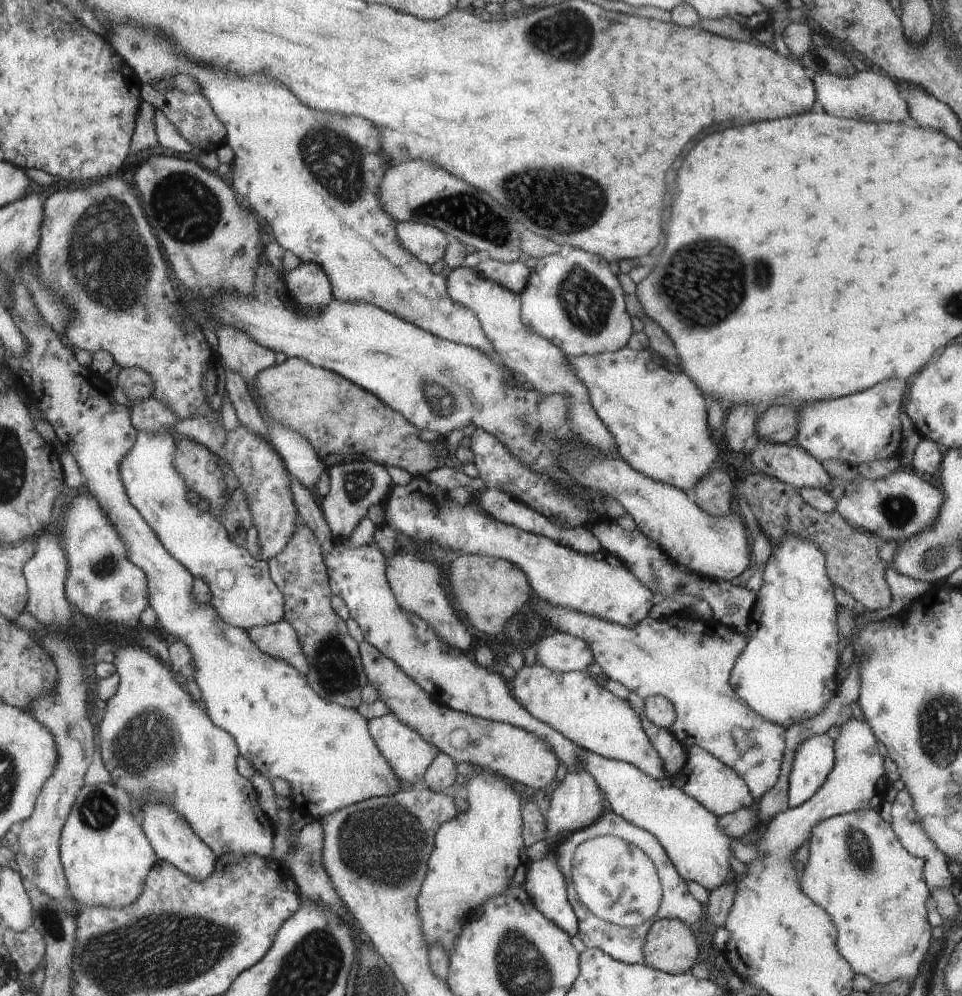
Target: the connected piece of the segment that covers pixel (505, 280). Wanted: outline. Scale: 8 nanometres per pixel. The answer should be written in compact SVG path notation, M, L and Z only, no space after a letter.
M486 256L474 268L477 274L493 280L506 289L521 294L529 279L529 270L520 260L515 263L503 263Z

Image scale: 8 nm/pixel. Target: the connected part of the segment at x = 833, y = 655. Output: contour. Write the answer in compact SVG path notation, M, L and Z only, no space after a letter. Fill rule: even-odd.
M785 535L782 543L772 546L770 558L767 560L763 572L763 583L761 584L760 590L755 594L755 605L750 613L750 629L745 635L745 637L748 638L748 642L742 654L737 658L729 678L729 683L732 690L734 690L754 712L757 712L766 721L779 724L785 729L809 717L820 714L838 692L837 668L839 667L839 654L842 646L840 646L840 640L837 637L838 603L833 594L834 586L835 584L828 578L825 569L823 552L814 543L809 543L805 539L799 539L797 535Z

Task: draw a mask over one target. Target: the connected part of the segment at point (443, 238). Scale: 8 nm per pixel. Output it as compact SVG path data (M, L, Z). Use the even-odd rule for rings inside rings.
M397 222L395 231L400 246L428 266L444 258L446 247L450 243L448 236L441 230L424 223Z

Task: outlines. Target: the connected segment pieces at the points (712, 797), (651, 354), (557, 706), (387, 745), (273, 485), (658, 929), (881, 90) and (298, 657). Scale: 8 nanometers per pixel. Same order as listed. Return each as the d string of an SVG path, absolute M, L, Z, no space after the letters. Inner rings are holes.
M687 746L686 752L687 761L684 768L671 778L676 788L682 790L716 817L723 817L740 809L750 809L753 801L752 795L744 779L740 778L737 772L722 764L720 760L699 746Z
M629 347L595 355L565 355L575 377L586 386L596 414L612 433L620 458L634 470L652 480L672 485L691 494L698 482L713 469L718 449L708 434L708 400L678 366L649 348L635 351Z
M535 661L516 671L512 694L534 718L551 726L579 747L607 759L627 762L659 781L667 778L662 759L628 702L608 691L588 671L558 672Z
M392 713L370 719L367 724L375 745L391 764L391 769L395 770L403 784L408 784L410 788L416 782L423 780L425 772L439 753L438 748L426 742L415 730L412 730Z
M242 424L233 431L228 431L224 454L225 461L230 465L246 495L253 524L257 528L260 550L256 559L268 562L286 548L300 520L289 487L290 474L272 444L258 438Z
M660 919L649 928L645 944L639 949L640 963L681 975L695 965L700 948L690 927L680 919Z
M872 70L857 72L854 77L839 77L832 73L814 73L807 71L815 86L816 100L832 116L842 118L864 118L872 122L904 122L908 118L909 108L898 90L894 80L886 74L878 75ZM842 108L844 112L838 112Z
M285 619L263 627L248 629L246 632L264 654L283 660L304 676L309 673L310 664L302 652L297 632Z

